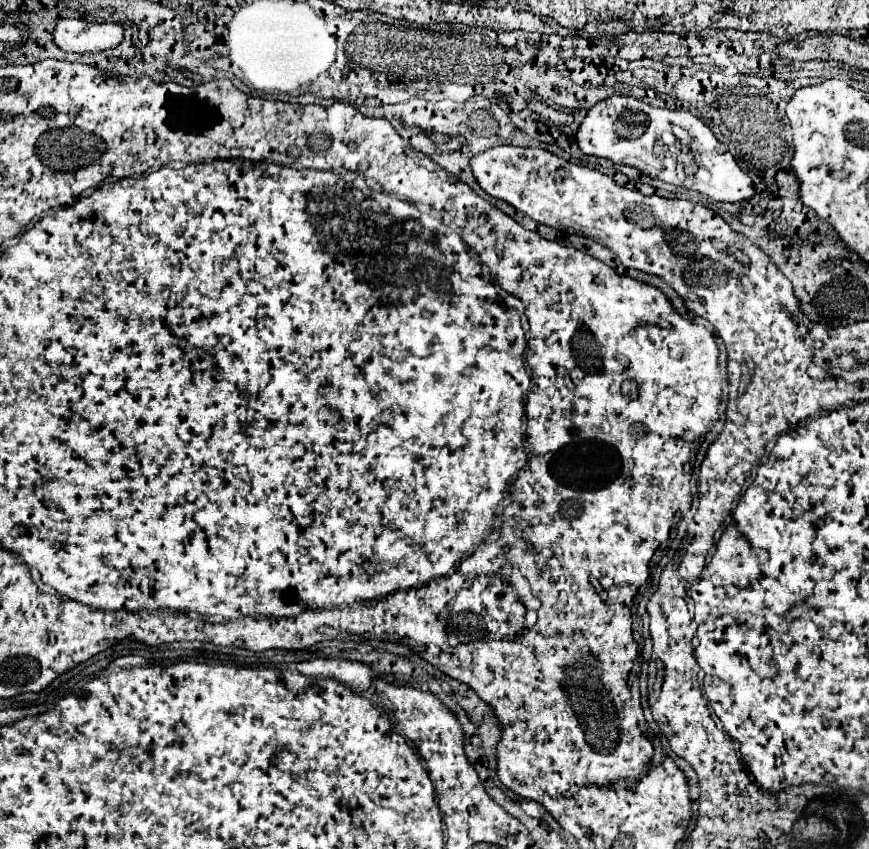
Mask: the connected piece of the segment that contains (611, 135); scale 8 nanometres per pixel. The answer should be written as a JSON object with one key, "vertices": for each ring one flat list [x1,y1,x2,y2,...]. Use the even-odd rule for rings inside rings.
{"vertices":[[607,97,603,101,599,101,597,105,593,105,587,113,587,117,583,119,579,131,577,131,577,145,583,153,587,155,595,155,595,157,605,157,613,163,625,163,631,165,635,169,639,169,641,173,649,175,649,177,657,177,661,181,673,183,677,181,677,159,685,163,685,181,683,187,699,191,715,201,745,201,751,199,755,195,755,183,751,181,751,177,747,173,741,171,741,167,737,165,737,161,733,159,733,155,729,153,729,149,717,141,717,137,713,135,711,127,705,125,699,117,691,115,689,111,671,111,671,109,659,109,659,107,651,107,635,97]]}

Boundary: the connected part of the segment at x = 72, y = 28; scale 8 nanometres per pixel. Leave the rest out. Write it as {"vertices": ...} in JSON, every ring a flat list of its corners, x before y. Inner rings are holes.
{"vertices":[[59,19,53,31,53,41,63,51,87,53,105,51,119,45,123,29,117,23,89,23,83,19]]}

